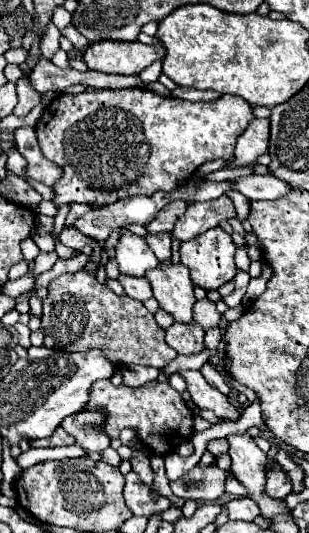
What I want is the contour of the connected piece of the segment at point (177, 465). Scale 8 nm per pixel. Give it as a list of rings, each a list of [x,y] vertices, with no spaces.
[[[169,453],[169,455],[165,455],[167,477],[173,481],[173,479],[177,479],[177,475],[183,475],[183,471],[191,469],[197,463],[199,463],[199,457],[195,453],[191,457],[179,457],[177,453]]]

